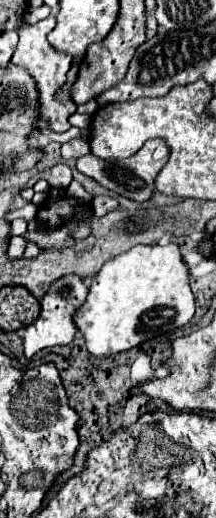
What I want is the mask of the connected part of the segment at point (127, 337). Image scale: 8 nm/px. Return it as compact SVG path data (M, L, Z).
M139 244L111 258L91 282L85 304L75 312L75 324L87 340L87 350L93 356L119 354L189 324L195 314L189 278L179 244Z

